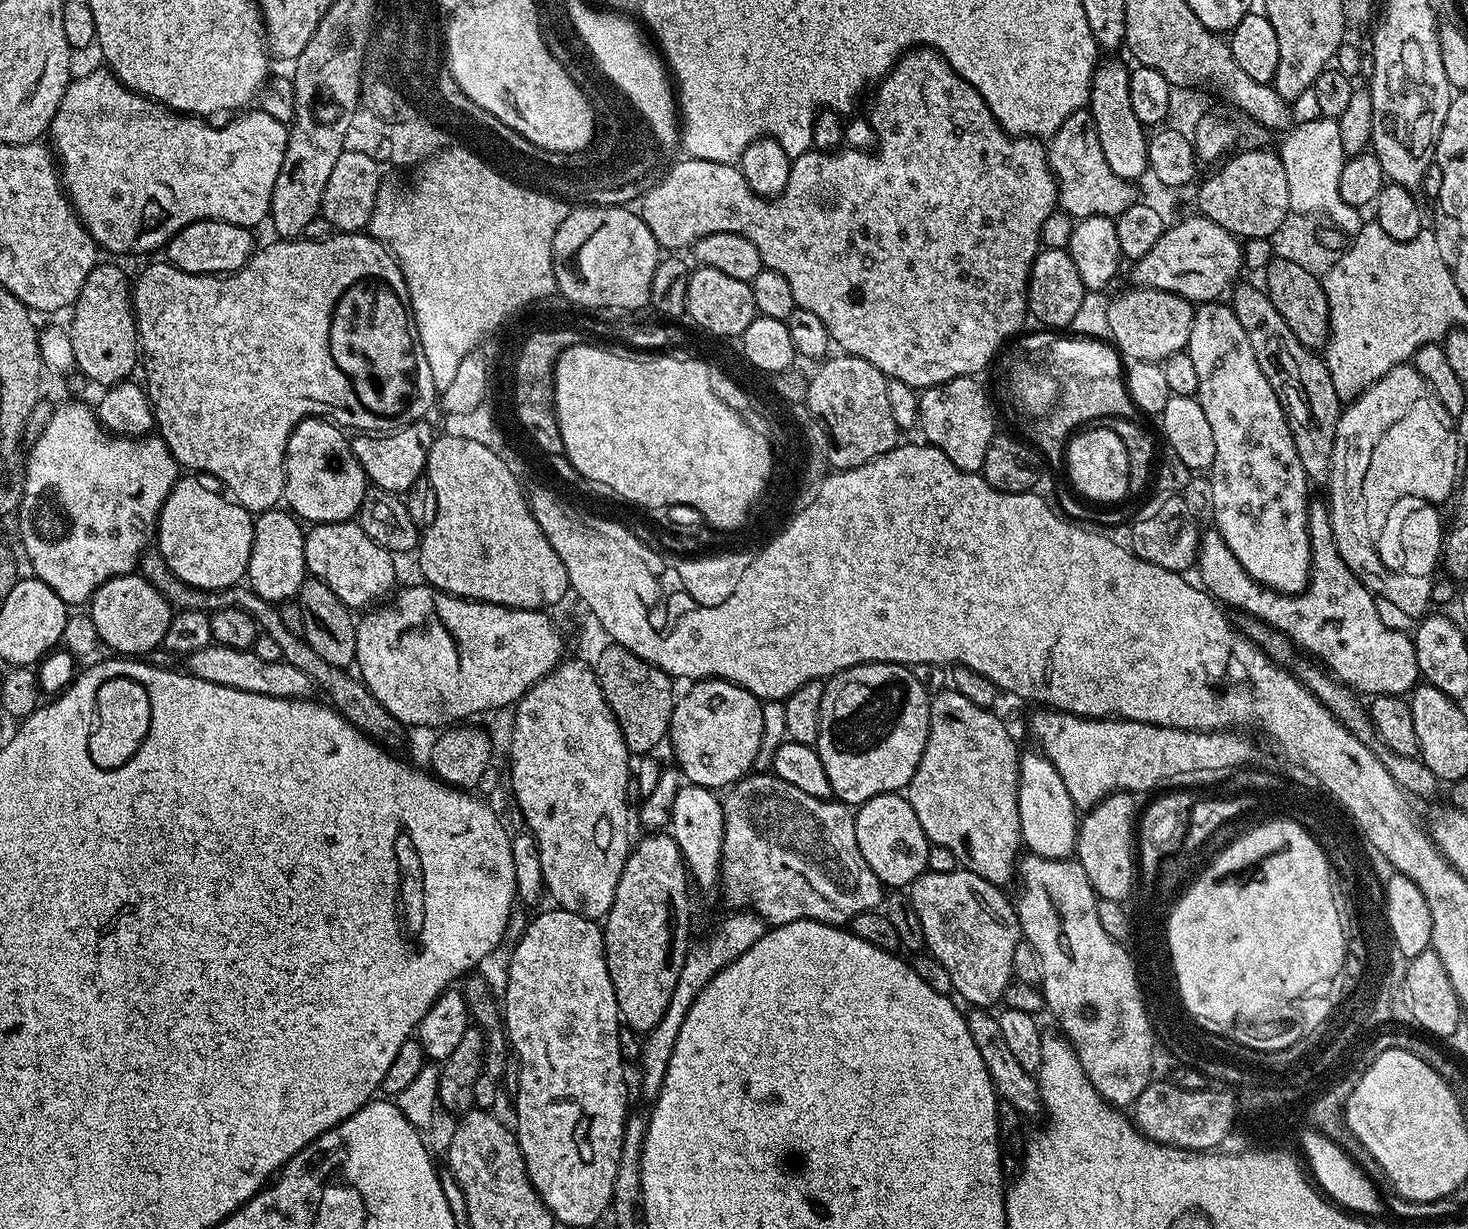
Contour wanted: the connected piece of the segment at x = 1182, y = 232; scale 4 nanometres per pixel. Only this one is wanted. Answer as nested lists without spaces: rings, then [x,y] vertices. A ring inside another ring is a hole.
[[[1199,214],[1188,216],[1177,224],[1169,223],[1164,229],[1162,238],[1154,242],[1153,248],[1146,254],[1142,254],[1140,260],[1131,265],[1132,284],[1137,288],[1157,288],[1178,294],[1184,300],[1193,302],[1216,302],[1220,296],[1229,291],[1237,283],[1240,268],[1244,264],[1242,244],[1231,232],[1227,232],[1218,222]]]

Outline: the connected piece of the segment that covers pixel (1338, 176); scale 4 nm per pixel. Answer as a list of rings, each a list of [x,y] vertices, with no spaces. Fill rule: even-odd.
[[[1314,116],[1312,120],[1293,125],[1281,138],[1276,148],[1286,172],[1289,191],[1288,209],[1291,213],[1322,214],[1330,218],[1329,223],[1344,235],[1353,236],[1360,232],[1364,223],[1363,214],[1357,207],[1349,205],[1341,196],[1341,180],[1346,171],[1347,152],[1337,120]]]

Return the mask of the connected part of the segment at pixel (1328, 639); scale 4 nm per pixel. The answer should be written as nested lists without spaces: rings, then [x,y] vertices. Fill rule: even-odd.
[[[1313,499],[1308,506],[1308,533],[1310,534],[1310,554],[1312,555],[1312,569],[1308,575],[1308,585],[1304,591],[1296,596],[1284,596],[1280,592],[1270,590],[1262,586],[1258,581],[1250,578],[1246,570],[1242,570],[1242,564],[1234,554],[1230,554],[1230,546],[1222,538],[1222,534],[1215,526],[1209,527],[1200,538],[1200,580],[1205,592],[1215,598],[1221,605],[1229,609],[1241,608],[1244,616],[1259,620],[1275,631],[1289,637],[1297,649],[1305,648],[1309,657],[1315,658],[1341,682],[1355,689],[1357,693],[1374,696],[1398,696],[1403,697],[1411,693],[1421,679],[1416,646],[1413,637],[1407,632],[1390,630],[1378,618],[1378,610],[1373,593],[1368,591],[1356,575],[1342,562],[1342,554],[1338,554],[1338,546],[1334,542],[1334,530],[1330,522],[1328,505],[1323,499]]]

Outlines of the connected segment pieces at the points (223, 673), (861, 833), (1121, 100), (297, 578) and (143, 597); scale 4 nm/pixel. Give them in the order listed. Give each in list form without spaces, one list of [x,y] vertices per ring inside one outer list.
[[[213,642],[202,650],[187,653],[186,660],[188,660],[186,665],[188,675],[197,676],[206,682],[214,682],[218,686],[230,686],[234,690],[250,694],[266,694],[274,698],[291,700],[311,697],[314,692],[312,680],[306,674],[302,674],[302,670],[290,666],[284,659],[278,662],[266,662],[247,648],[231,648]]]
[[[903,795],[875,796],[859,805],[854,812],[856,837],[862,858],[874,870],[880,883],[892,890],[911,886],[928,867],[930,841],[914,814],[912,804]]]
[[[1101,59],[1092,75],[1087,111],[1094,118],[1098,142],[1102,146],[1102,158],[1118,174],[1118,178],[1140,182],[1148,172],[1148,137],[1146,126],[1138,122],[1134,106],[1130,106],[1130,68],[1120,60]]]
[[[277,506],[261,512],[253,519],[254,542],[246,573],[247,587],[273,602],[291,600],[299,593],[306,579],[304,566],[304,534],[301,521],[291,511]]]
[[[139,574],[110,578],[93,594],[90,601],[90,615],[99,636],[99,643],[104,648],[113,648],[116,651],[113,653],[124,658],[140,658],[143,657],[143,652],[152,652],[156,647],[159,649],[164,642],[166,626],[170,626],[173,611],[166,598],[162,598],[162,594],[154,590],[154,586],[150,586],[150,582],[146,582]]]

